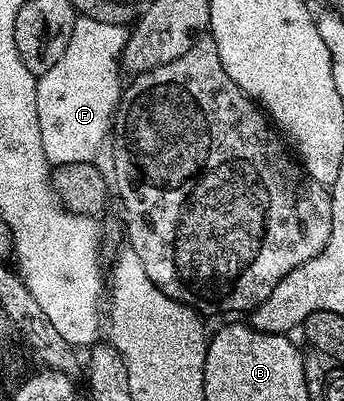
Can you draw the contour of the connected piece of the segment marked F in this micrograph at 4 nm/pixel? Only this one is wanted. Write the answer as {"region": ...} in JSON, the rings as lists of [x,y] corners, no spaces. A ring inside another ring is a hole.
{"region":[[[77,16],[66,51],[50,71],[39,76],[35,106],[43,151],[51,166],[92,161],[107,142],[122,96],[120,77],[128,34],[124,25]]]}

